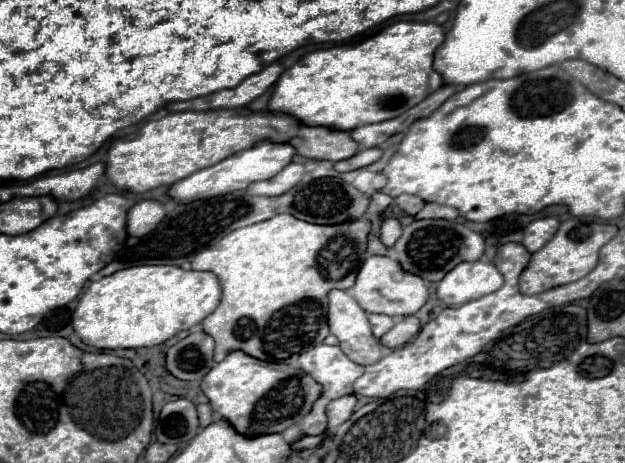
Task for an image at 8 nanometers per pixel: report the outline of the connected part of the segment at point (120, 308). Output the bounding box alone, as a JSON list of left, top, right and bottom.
[72,265,220,349]

